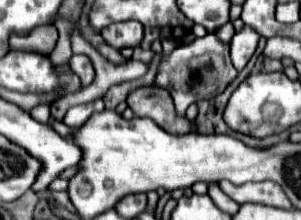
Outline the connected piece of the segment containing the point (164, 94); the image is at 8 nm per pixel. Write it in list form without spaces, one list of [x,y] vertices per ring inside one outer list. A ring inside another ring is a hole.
[[[155,85],[139,87],[133,93],[129,93],[127,105],[133,109],[133,113],[137,117],[149,117],[161,129],[165,129],[169,133],[183,135],[183,133],[191,133],[197,129],[197,125],[193,121],[177,115],[173,99],[167,89],[161,89]]]

